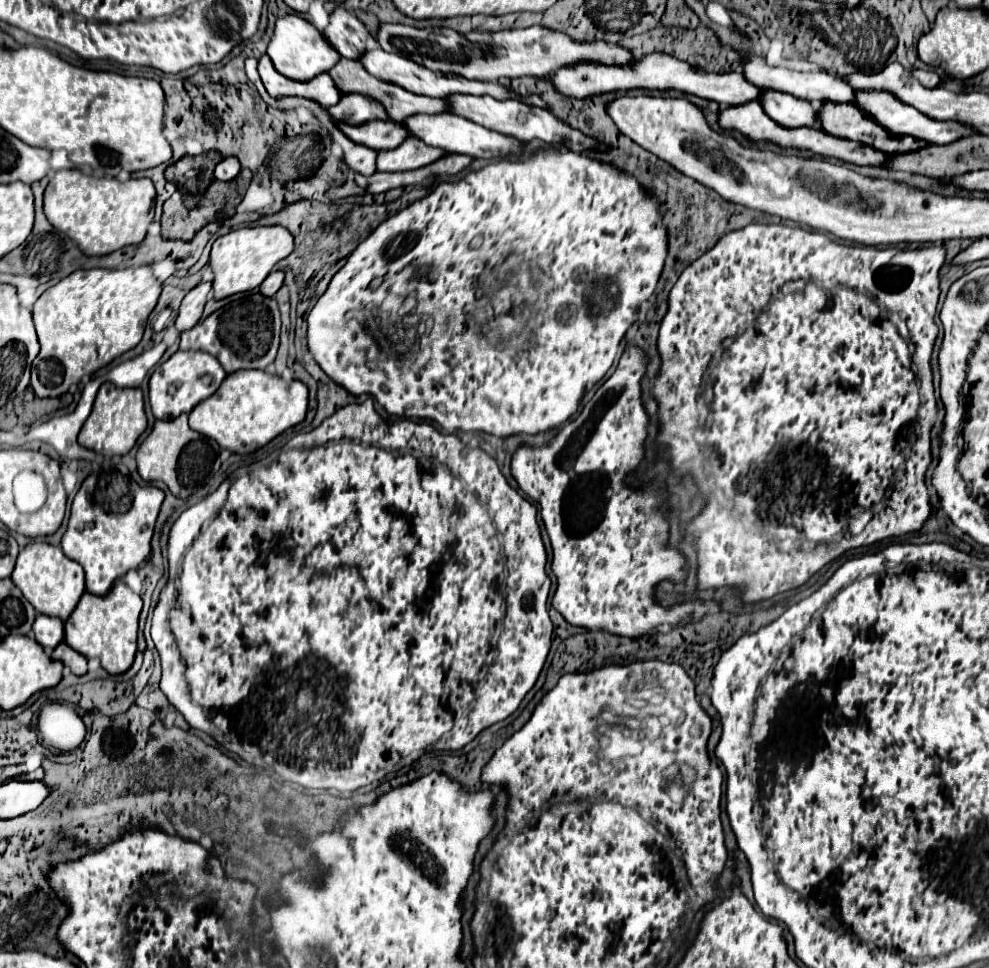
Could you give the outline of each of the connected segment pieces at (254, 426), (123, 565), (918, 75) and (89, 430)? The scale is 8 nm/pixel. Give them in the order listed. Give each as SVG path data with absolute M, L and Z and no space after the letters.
M237 371L225 377L221 387L203 403L199 403L189 413L191 429L215 439L223 449L247 455L271 439L275 439L285 429L301 423L307 413L309 389L303 381L283 381L279 375L267 371Z
M85 481L85 485L81 485L81 489L75 495L73 505L71 505L71 517L69 517L69 525L63 535L61 547L69 559L77 561L85 569L85 585L87 585L89 593L105 595L111 589L111 585L115 583L115 579L123 577L129 569L139 567L149 557L151 535L153 535L153 527L155 527L163 499L165 499L165 493L161 489L157 489L153 485L145 489L135 481L133 481L133 485L117 485L117 483L103 485L101 481L93 481L93 483Z
M915 69L915 71L913 71L913 77L915 77L921 85L925 85L925 87L937 87L939 81L941 81L937 73L933 73L933 71L921 71L921 69Z
M105 381L97 393L93 411L79 433L79 443L97 453L103 451L103 455L125 455L137 443L139 435L145 429L147 429L147 415L145 415L143 391L139 387L119 389L111 381Z

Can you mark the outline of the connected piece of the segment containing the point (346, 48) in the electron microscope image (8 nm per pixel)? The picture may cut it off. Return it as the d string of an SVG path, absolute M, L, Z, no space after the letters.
M337 7L333 11L331 23L323 33L327 33L327 39L331 41L331 45L335 45L335 49L339 49L341 57L353 61L359 61L365 55L365 43L371 35L367 27L351 11L345 11L343 7Z

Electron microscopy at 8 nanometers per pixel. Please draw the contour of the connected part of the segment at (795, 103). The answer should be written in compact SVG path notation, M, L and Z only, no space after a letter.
M767 89L763 93L761 107L781 127L787 127L787 129L797 129L797 127L821 129L817 109L811 103L799 101L797 97L791 97L787 93L775 93L775 91Z

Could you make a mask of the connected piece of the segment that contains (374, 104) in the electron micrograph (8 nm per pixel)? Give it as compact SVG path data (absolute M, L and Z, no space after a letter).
M363 95L343 97L339 105L329 107L329 113L335 121L343 121L349 125L363 125L373 119L387 119L385 107L379 101L371 97L363 97Z

